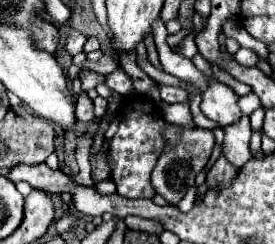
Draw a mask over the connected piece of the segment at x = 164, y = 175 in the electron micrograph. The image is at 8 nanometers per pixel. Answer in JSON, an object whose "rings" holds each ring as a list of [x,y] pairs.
{"rings":[[[168,126],[162,130],[164,138],[168,142],[168,148],[160,156],[154,172],[152,172],[152,186],[154,190],[172,206],[176,206],[186,190],[194,184],[196,174],[208,164],[210,154],[214,150],[214,134],[212,130],[202,130],[202,128],[184,128],[184,126]]]}

